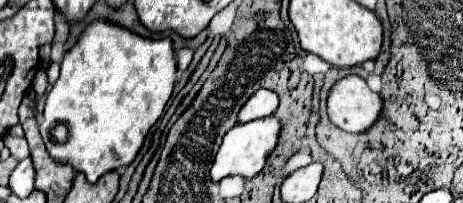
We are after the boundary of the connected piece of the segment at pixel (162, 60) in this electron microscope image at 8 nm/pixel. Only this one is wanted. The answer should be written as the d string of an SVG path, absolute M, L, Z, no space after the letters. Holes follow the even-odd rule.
M103 20L93 22L81 34L79 42L65 54L61 62L61 76L45 100L43 124L39 126L39 130L49 156L57 164L67 164L75 172L85 174L87 182L91 184L95 184L107 172L119 170L121 166L129 166L135 160L137 152L141 150L145 136L149 134L153 124L163 116L165 104L173 92L175 74L177 74L177 66L169 38L147 40L121 26L113 26ZM59 122L63 122L69 130L69 138L63 144L53 142L51 136L53 128Z

